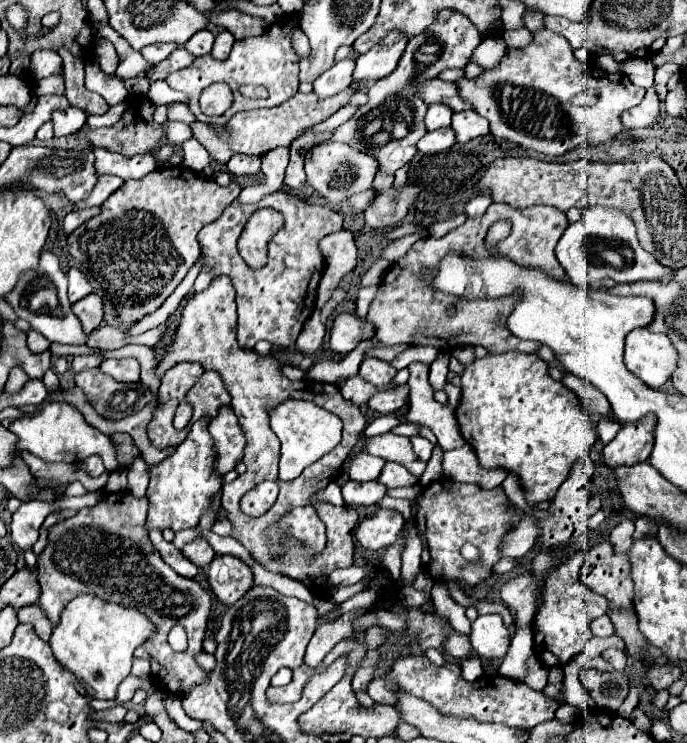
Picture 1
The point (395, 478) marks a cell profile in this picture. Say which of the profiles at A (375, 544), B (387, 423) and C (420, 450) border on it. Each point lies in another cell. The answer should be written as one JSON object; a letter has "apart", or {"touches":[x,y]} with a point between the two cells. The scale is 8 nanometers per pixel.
{"A":"apart","B":"apart","C":"apart"}

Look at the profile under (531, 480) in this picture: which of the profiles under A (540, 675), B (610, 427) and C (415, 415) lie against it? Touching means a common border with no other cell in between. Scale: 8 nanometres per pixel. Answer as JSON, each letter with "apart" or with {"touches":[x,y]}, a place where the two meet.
{"A":"apart","B":{"touches":[595,432]},"C":{"touches":[459,427]}}

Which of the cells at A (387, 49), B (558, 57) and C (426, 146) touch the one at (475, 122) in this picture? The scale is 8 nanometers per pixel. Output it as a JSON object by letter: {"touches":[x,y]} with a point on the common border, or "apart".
{"A":"apart","B":{"touches":[482,117]},"C":{"touches":[455,133]}}

